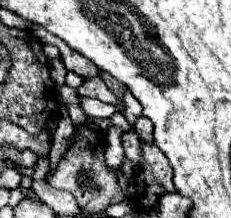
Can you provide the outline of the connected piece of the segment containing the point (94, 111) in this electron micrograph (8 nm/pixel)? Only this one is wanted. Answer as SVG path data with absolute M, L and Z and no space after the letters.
M80 97L80 107L86 115L90 117L110 117L116 113L116 107L114 105L108 105L108 103L102 103L98 99L90 99L90 97Z

